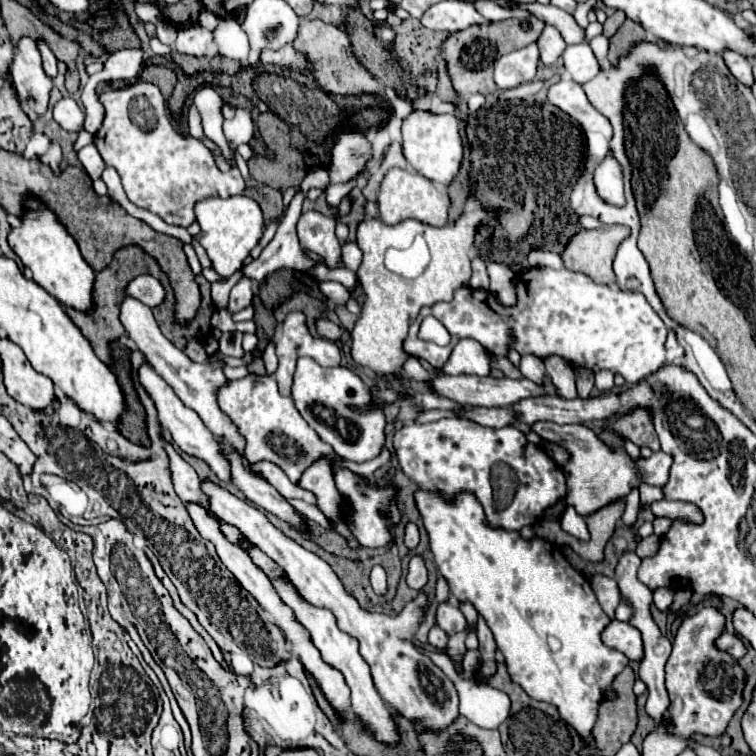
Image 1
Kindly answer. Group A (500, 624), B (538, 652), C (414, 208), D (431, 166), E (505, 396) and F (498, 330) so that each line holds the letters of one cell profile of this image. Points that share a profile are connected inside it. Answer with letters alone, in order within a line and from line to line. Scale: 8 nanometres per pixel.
A B
C
D
E
F

